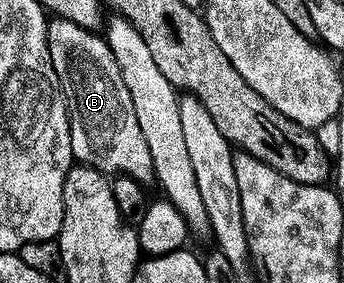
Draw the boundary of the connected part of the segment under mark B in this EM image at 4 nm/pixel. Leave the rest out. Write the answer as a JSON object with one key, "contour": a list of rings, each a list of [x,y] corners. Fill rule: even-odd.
{"contour":[[[53,18],[49,20],[47,42],[51,66],[55,66],[69,115],[74,161],[96,172],[130,176],[142,182],[152,181],[151,150],[147,150],[143,130],[139,130],[139,118],[135,118],[131,94],[123,83],[119,62],[115,62],[115,54],[111,54],[104,35],[77,26],[70,20]]]}

